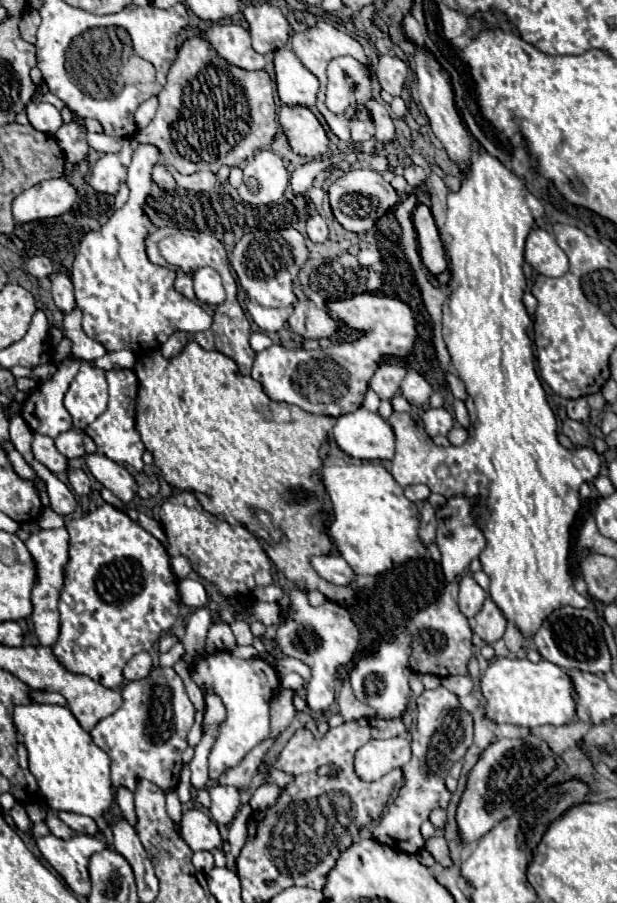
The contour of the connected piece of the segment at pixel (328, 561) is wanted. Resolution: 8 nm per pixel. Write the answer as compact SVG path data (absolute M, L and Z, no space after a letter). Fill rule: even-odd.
M329 554L329 556L313 556L311 558L313 568L319 572L321 578L325 578L331 584L337 586L347 586L355 580L353 568L339 556L339 554Z

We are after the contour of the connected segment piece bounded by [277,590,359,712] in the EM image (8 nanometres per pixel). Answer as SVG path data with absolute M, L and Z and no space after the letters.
M301 590L291 592L289 602L291 604L287 608L287 618L277 630L279 648L287 656L299 658L313 668L311 680L307 684L307 704L315 712L327 712L335 700L337 668L341 664L347 664L353 658L353 654L357 650L359 630L357 630L355 622L351 620L349 612L343 606L339 606L337 602L325 600L325 604L313 608L307 602L307 594Z

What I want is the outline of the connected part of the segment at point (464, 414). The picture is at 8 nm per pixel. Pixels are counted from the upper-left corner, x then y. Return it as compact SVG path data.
M455 400L455 402L453 402L453 410L455 410L455 418L457 418L457 422L459 422L463 428L469 428L471 422L469 422L469 412L467 412L465 404L463 404L461 400Z

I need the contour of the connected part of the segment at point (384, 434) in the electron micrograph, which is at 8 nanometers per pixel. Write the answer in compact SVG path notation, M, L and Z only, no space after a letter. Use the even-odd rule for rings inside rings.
M357 408L353 414L345 414L337 418L337 424L333 428L335 442L343 452L347 452L353 458L361 460L391 460L395 452L395 436L387 420L383 420L377 412L369 412L367 408Z

